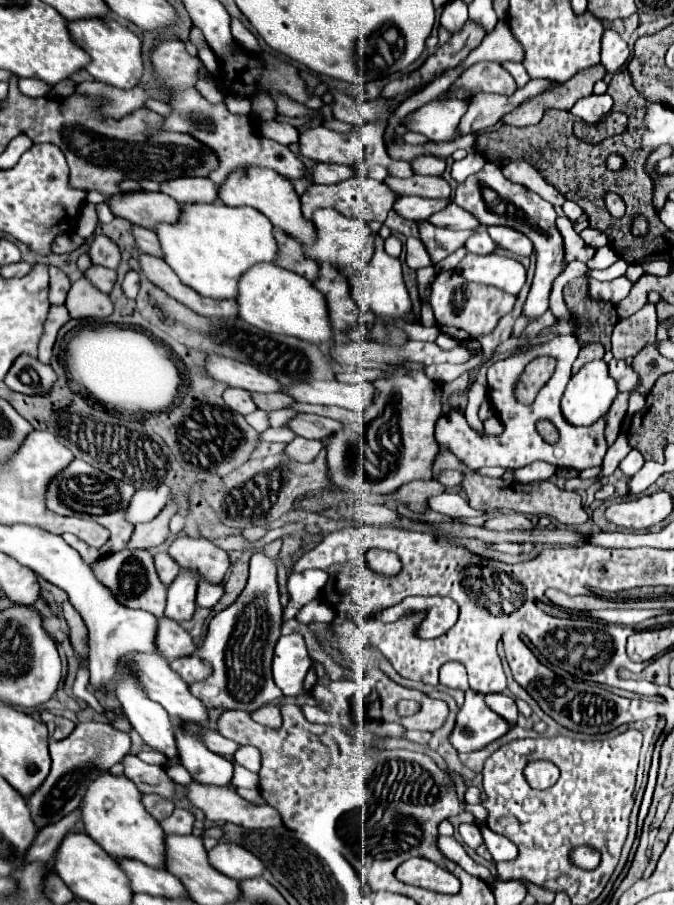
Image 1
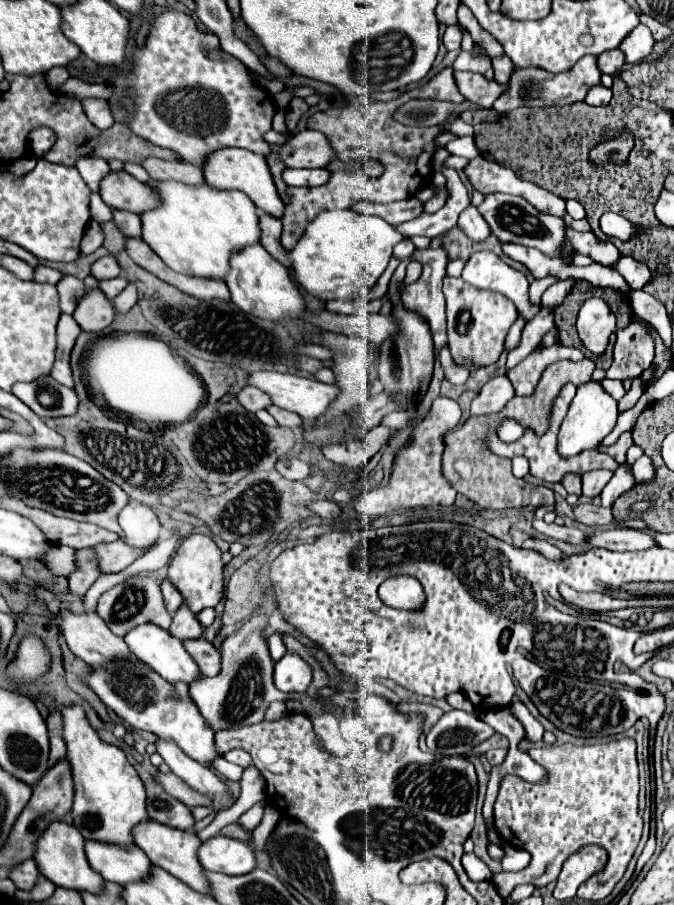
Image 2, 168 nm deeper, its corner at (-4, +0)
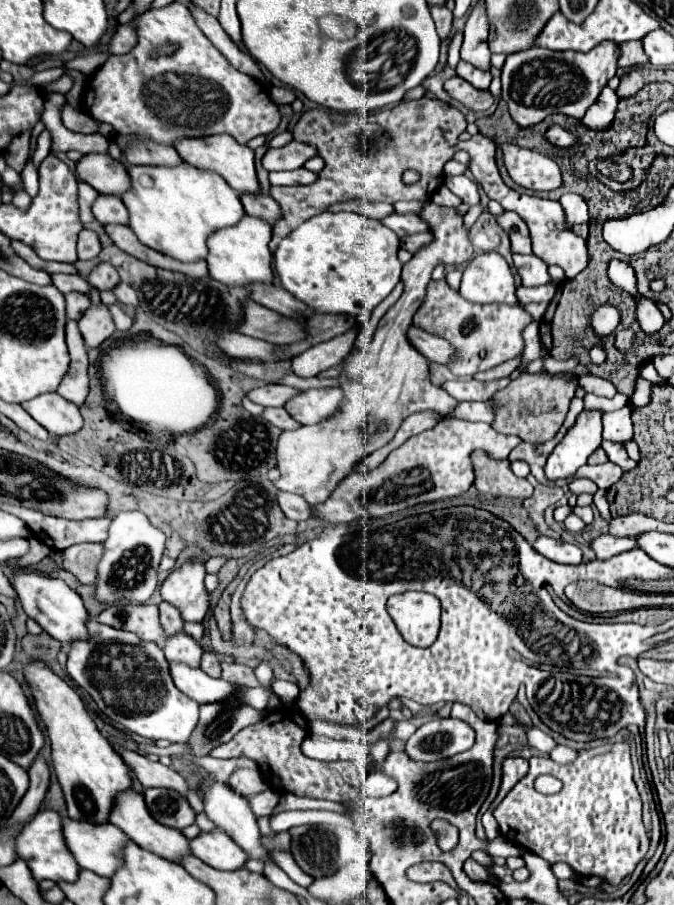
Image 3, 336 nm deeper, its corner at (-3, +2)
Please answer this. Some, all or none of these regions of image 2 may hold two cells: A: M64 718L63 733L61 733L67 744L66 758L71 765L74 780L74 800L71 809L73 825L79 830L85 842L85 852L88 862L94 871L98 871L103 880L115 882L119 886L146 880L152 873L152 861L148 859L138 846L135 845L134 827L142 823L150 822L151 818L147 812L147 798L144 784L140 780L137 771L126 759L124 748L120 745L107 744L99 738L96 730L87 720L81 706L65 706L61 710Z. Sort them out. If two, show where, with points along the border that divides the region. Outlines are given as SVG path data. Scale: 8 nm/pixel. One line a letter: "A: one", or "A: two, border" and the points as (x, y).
A: two, border (87, 841), (94, 839), (126, 848), (134, 845)

